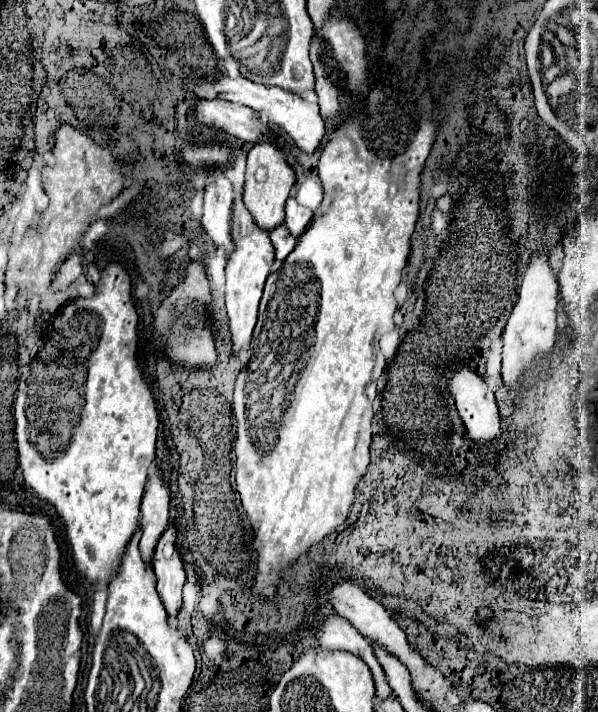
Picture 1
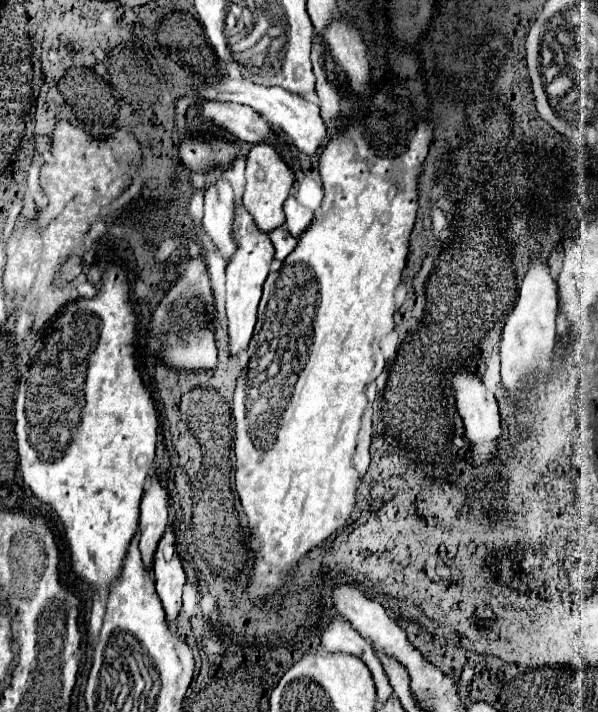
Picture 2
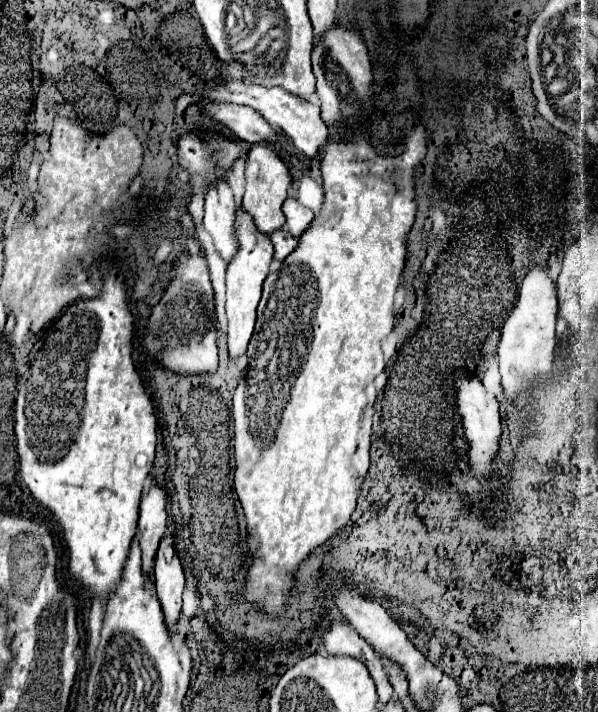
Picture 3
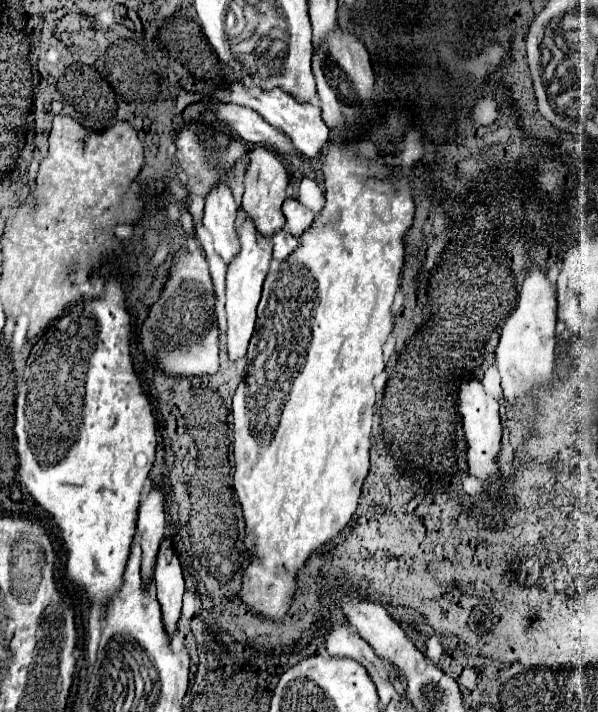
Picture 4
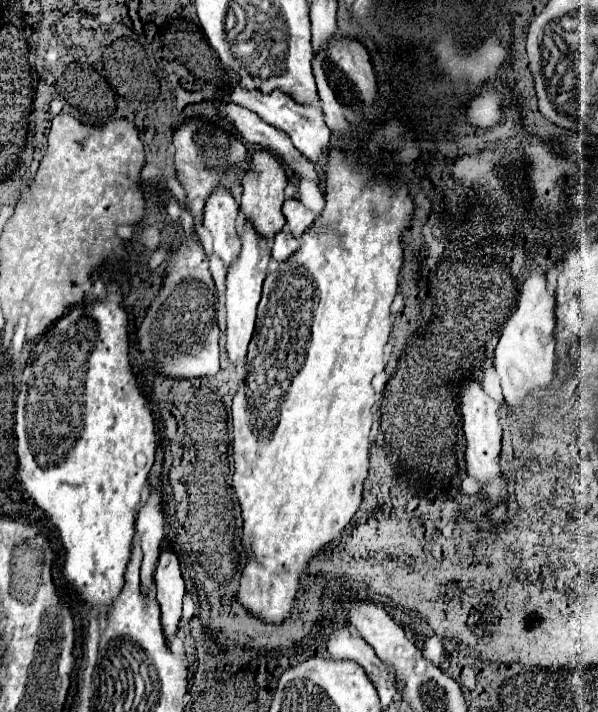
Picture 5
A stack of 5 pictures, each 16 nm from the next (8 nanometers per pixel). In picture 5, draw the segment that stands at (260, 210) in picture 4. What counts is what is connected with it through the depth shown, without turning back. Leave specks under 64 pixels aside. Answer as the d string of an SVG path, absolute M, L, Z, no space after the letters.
M264 148L254 150L254 154L250 156L248 172L244 176L244 194L242 194L240 210L246 214L248 220L252 220L256 232L262 234L264 238L272 238L276 232L282 230L286 222L282 214L282 202L286 200L284 196L286 184L288 184L288 176L282 162L276 158L276 154L270 154Z

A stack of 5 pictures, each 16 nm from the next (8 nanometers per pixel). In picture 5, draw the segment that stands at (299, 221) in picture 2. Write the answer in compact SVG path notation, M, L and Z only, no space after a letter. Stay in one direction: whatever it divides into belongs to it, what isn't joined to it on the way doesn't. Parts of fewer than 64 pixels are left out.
M288 198L284 202L282 208L284 216L286 216L286 230L294 236L300 238L304 234L304 230L308 230L316 218L316 214L312 210L308 210L300 200L296 198Z

